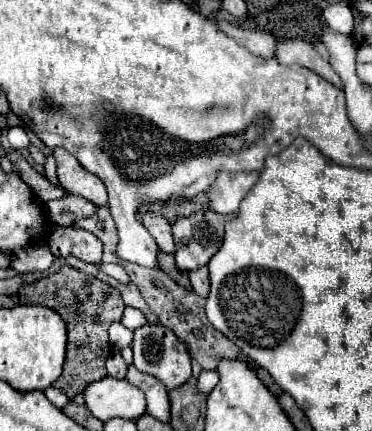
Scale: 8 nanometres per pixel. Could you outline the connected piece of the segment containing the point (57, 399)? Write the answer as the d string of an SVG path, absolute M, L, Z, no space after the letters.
M49 387L49 389L45 389L45 395L47 395L47 399L55 405L55 407L59 407L59 409L63 409L69 401L73 401L73 403L79 403L79 399L77 397L73 397L73 399L69 399L67 395L63 395L59 389L55 389L55 387Z

